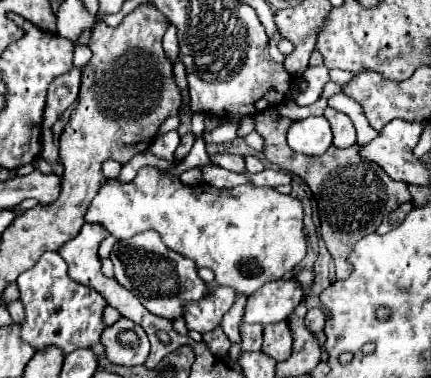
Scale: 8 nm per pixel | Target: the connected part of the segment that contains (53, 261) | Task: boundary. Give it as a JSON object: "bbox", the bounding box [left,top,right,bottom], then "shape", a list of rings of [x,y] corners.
{"bbox":[20,251,106,353],"shape":[[[47,251],[34,265],[34,275],[20,275],[20,299],[26,309],[26,321],[22,327],[22,339],[34,345],[34,349],[56,345],[64,353],[72,353],[80,347],[90,347],[100,341],[104,323],[102,309],[106,301],[94,289],[80,285],[68,277],[68,266],[56,251]]]}

